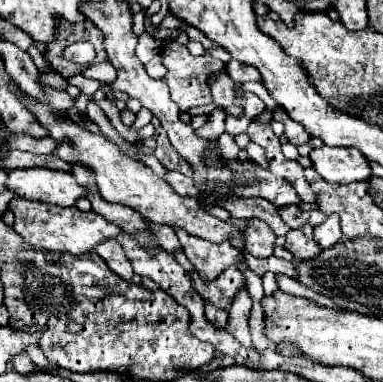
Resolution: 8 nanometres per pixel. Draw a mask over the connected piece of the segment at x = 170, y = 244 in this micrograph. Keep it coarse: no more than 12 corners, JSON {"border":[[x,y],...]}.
{"border":[[150,226],[160,246],[168,252],[180,250],[176,230],[170,226]]}

